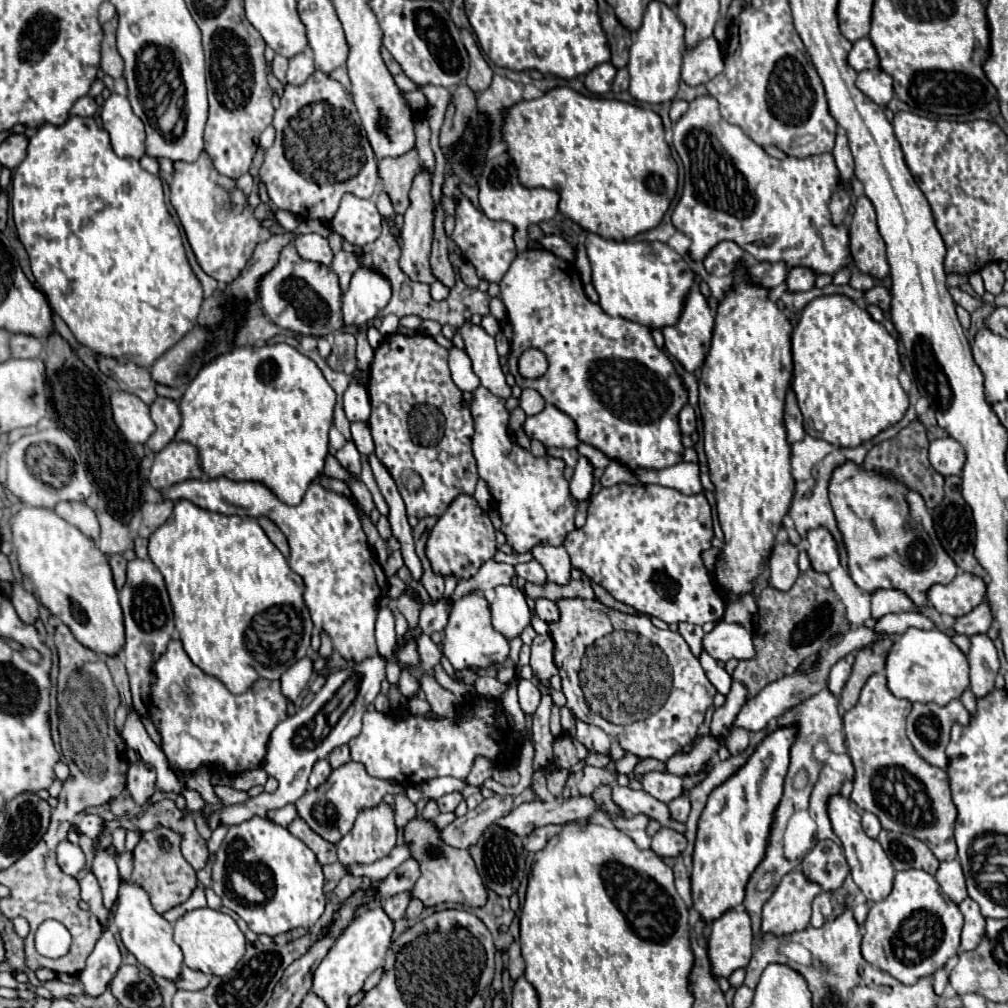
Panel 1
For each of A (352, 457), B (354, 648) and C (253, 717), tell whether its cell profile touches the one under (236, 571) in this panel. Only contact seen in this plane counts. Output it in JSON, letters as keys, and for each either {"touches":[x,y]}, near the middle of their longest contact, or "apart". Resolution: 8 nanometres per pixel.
{"A":"apart","B":{"touches":[303,593]},"C":{"touches":[217,678]}}

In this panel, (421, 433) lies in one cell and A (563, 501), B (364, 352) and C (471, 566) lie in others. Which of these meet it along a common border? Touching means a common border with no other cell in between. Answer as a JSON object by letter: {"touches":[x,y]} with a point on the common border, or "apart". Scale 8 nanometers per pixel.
{"A":{"touches":[471,444]},"B":{"touches":[372,361]},"C":{"touches":[454,499]}}

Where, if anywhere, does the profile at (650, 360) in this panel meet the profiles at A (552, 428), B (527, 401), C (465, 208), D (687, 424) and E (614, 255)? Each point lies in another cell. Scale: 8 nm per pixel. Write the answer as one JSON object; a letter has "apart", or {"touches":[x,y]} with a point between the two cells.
{"A":{"touches":[568,416]},"B":{"touches":[538,392]},"C":{"touches":[508,268]},"D":{"touches":[678,419]},"E":{"touches":[622,317]}}

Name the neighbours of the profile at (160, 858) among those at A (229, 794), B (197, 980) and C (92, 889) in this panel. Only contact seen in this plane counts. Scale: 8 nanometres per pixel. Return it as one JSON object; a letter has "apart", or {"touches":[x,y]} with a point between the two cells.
{"A":"apart","B":"apart","C":"apart"}

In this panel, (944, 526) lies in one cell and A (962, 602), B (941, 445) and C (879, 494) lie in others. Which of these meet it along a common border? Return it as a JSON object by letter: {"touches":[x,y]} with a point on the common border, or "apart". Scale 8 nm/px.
{"A":{"touches":[973,574]},"B":{"touches":[951,475]},"C":{"touches":[940,542]}}

